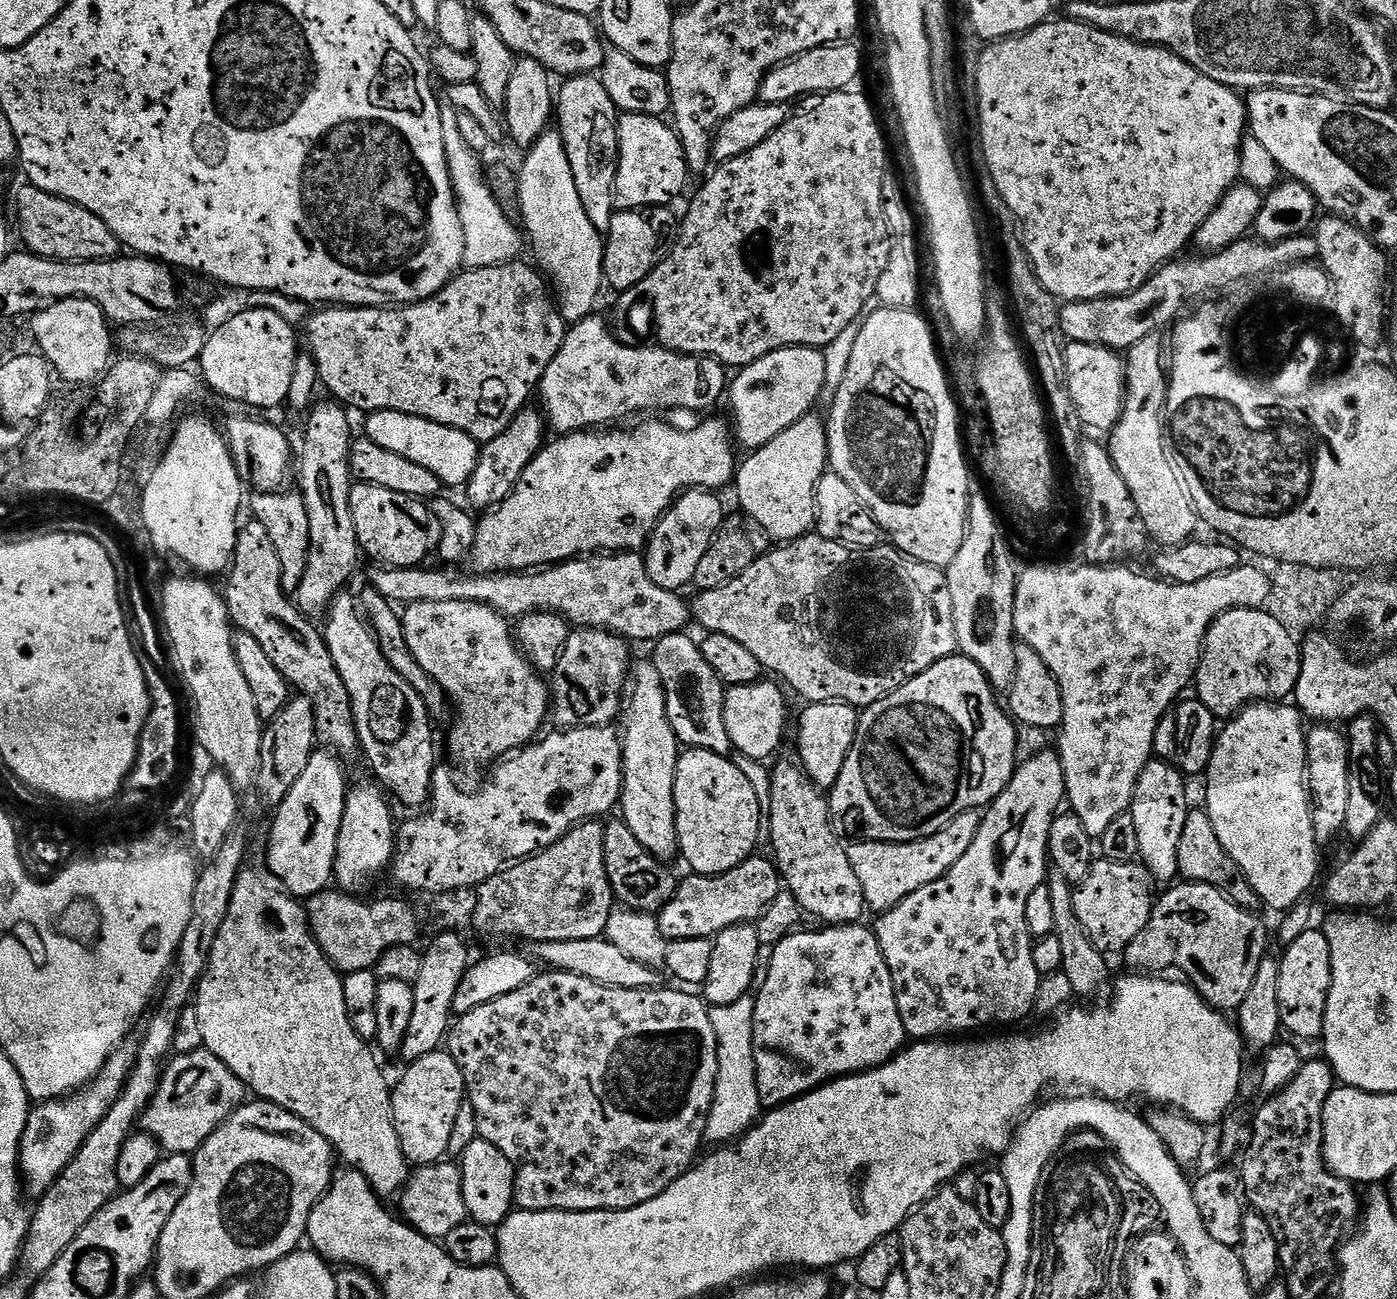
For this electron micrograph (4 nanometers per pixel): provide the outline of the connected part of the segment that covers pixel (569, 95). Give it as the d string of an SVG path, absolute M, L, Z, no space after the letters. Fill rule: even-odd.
M595 75L569 76L559 85L554 96L554 124L560 133L562 142L566 146L566 158L570 158L570 170L574 170L574 186L578 186L578 198L582 198L582 206L586 209L586 218L594 222L597 230L606 234L610 230L612 217L617 211L616 195L616 167L620 151L618 150L618 110L606 94L606 86Z

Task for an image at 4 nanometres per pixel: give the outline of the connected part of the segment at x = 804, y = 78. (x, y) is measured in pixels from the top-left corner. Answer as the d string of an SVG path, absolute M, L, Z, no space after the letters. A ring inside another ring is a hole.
M855 43L828 44L825 48L815 48L804 52L777 68L771 68L764 76L758 97L759 103L791 105L791 100L799 96L819 97L829 92L842 92L853 87L860 76L860 52Z

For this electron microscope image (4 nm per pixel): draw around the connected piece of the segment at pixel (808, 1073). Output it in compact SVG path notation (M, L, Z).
M862 925L824 926L821 932L801 930L782 938L771 949L772 957L766 960L768 973L763 973L754 996L754 1062L758 1094L765 1109L779 1108L841 1076L870 1072L895 1060L905 1047L906 1033L894 998L890 966L886 966L875 931Z

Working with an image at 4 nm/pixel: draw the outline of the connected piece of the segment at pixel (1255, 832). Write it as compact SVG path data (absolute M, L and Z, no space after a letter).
M1257 702L1241 708L1219 729L1208 763L1204 804L1218 842L1230 854L1243 879L1265 905L1293 908L1305 899L1320 872L1320 852L1314 834L1312 806L1306 783L1306 720L1299 708L1284 702Z

